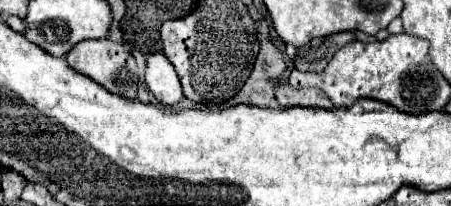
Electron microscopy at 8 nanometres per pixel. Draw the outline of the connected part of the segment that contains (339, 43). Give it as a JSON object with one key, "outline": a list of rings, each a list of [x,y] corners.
{"outline":[[[338,32],[330,34],[326,38],[316,38],[316,42],[310,42],[306,46],[306,70],[308,72],[320,72],[326,68],[330,58],[346,44],[354,42],[354,32]]]}

